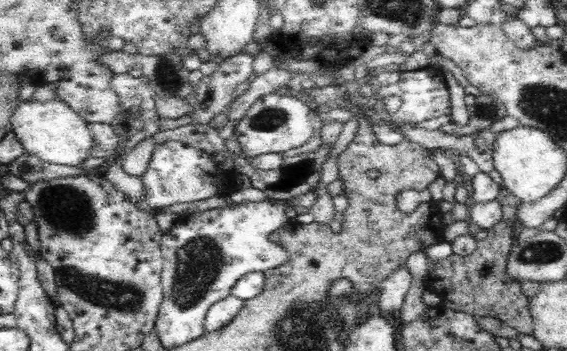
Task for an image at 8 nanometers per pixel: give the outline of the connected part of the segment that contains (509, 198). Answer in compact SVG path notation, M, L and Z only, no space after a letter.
M502 186L498 198L503 207L503 220L496 224L487 238L477 241L471 255L461 256L446 250L446 255L436 262L434 269L423 277L425 290L441 300L449 299L457 305L456 310L475 316L489 316L517 329L520 333L531 335L534 329L530 313L530 299L521 289L521 281L506 275L507 255L515 244L512 237L513 222L517 222L516 210L519 200L507 187Z

